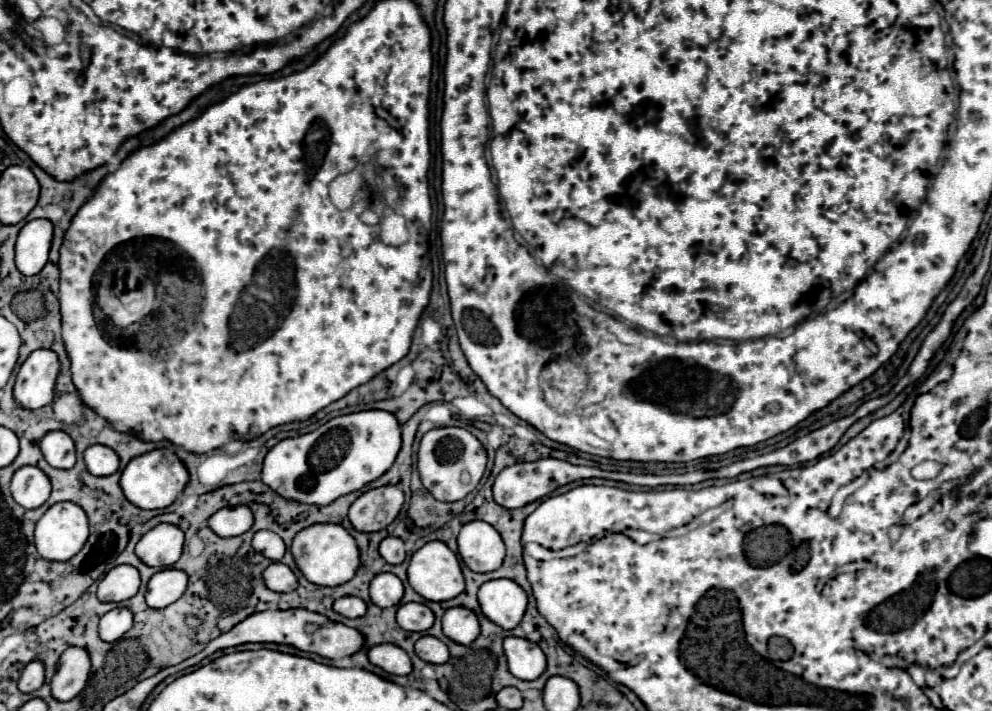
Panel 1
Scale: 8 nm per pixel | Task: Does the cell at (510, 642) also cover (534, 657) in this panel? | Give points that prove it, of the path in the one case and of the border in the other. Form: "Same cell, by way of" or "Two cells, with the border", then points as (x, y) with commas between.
Same cell, by way of (520, 649)

